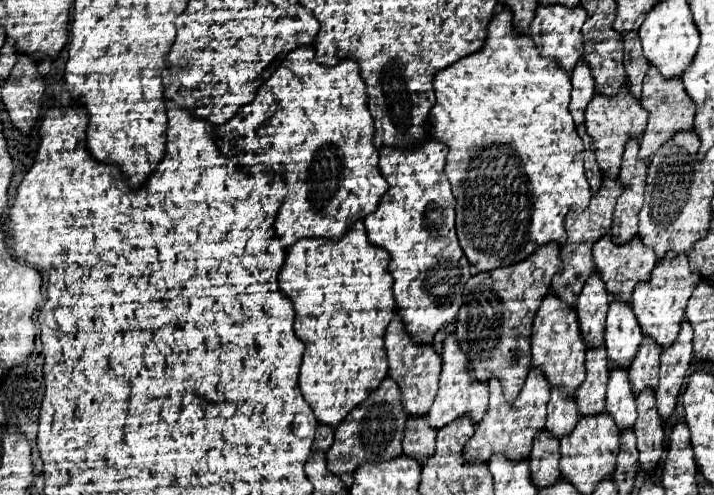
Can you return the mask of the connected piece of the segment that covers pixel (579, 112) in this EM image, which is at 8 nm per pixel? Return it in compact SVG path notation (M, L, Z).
M580 59L572 71L572 99L570 99L570 113L574 123L584 121L584 109L594 95L594 77L590 75L590 65Z

